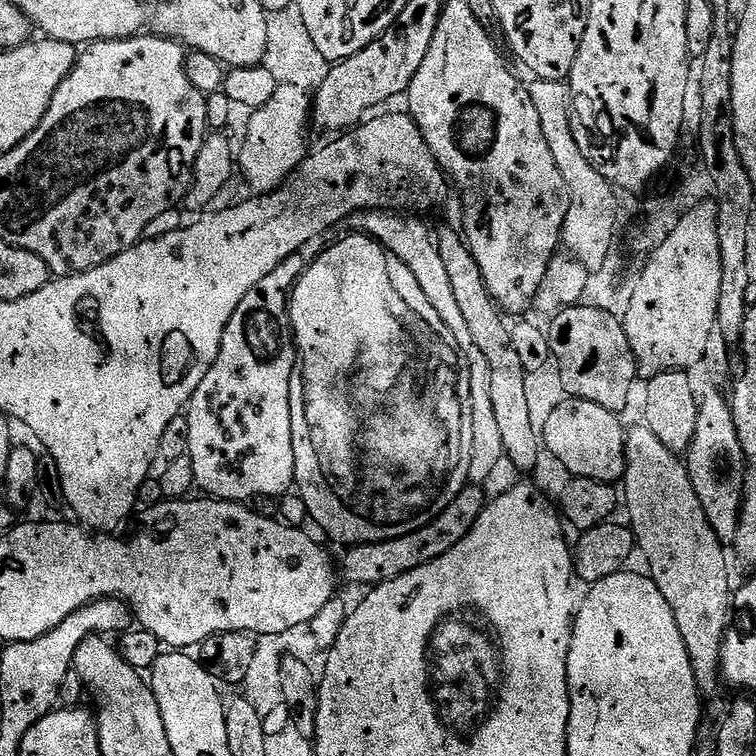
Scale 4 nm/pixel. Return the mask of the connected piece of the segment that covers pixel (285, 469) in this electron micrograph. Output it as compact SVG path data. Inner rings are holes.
M297 254L286 258L275 270L266 274L266 278L262 278L262 282L255 284L246 294L246 298L242 298L242 302L238 302L238 310L234 310L234 314L222 334L218 358L210 366L210 370L202 378L202 382L196 387L191 400L186 405L186 417L188 416L188 452L186 452L186 456L192 462L192 479L195 487L197 489L200 487L204 491L201 493L217 500L252 502L248 500L256 500L259 496L281 495L280 497L283 497L285 495L283 492L288 487L293 487L296 478L297 441L292 440L292 371L294 373L297 371L298 353L296 341L292 335L292 318L288 314L288 305L292 290L300 281L300 276L306 267L306 260L303 260L302 257L303 255Z

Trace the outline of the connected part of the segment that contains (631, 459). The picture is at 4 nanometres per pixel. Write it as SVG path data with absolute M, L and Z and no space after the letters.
M647 426L629 427L624 443L626 463L622 485L622 500L628 503L630 527L636 537L637 545L644 548L648 559L647 571L652 580L662 590L662 598L670 602L674 618L686 642L690 660L694 666L694 678L700 688L701 697L708 698L722 685L720 655L723 652L724 636L730 631L734 620L734 583L728 577L728 560L724 557L725 545L714 534L706 514L696 497L692 479L688 477L685 461L677 453L671 452Z

